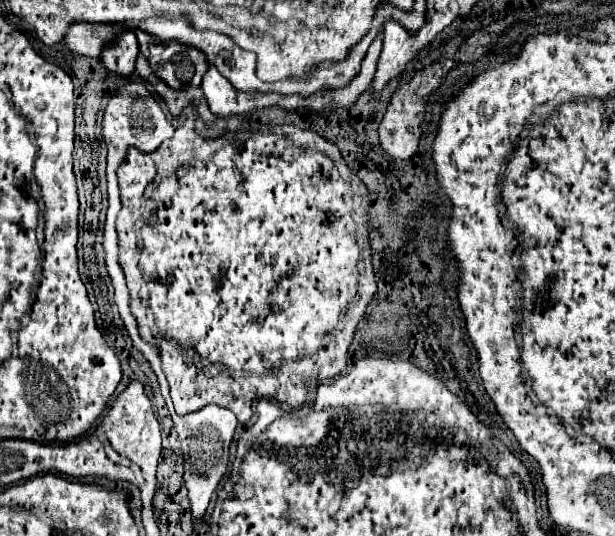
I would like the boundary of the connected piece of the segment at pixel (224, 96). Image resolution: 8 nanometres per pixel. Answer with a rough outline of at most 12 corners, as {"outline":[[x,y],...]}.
{"outline":[[212,63],[200,87],[214,115],[260,107],[252,95],[236,95]]}

